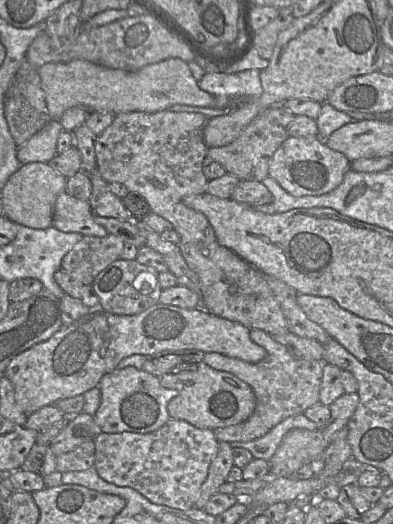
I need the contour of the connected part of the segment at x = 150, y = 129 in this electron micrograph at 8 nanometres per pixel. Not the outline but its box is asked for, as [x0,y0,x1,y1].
[95,110,287,336]

